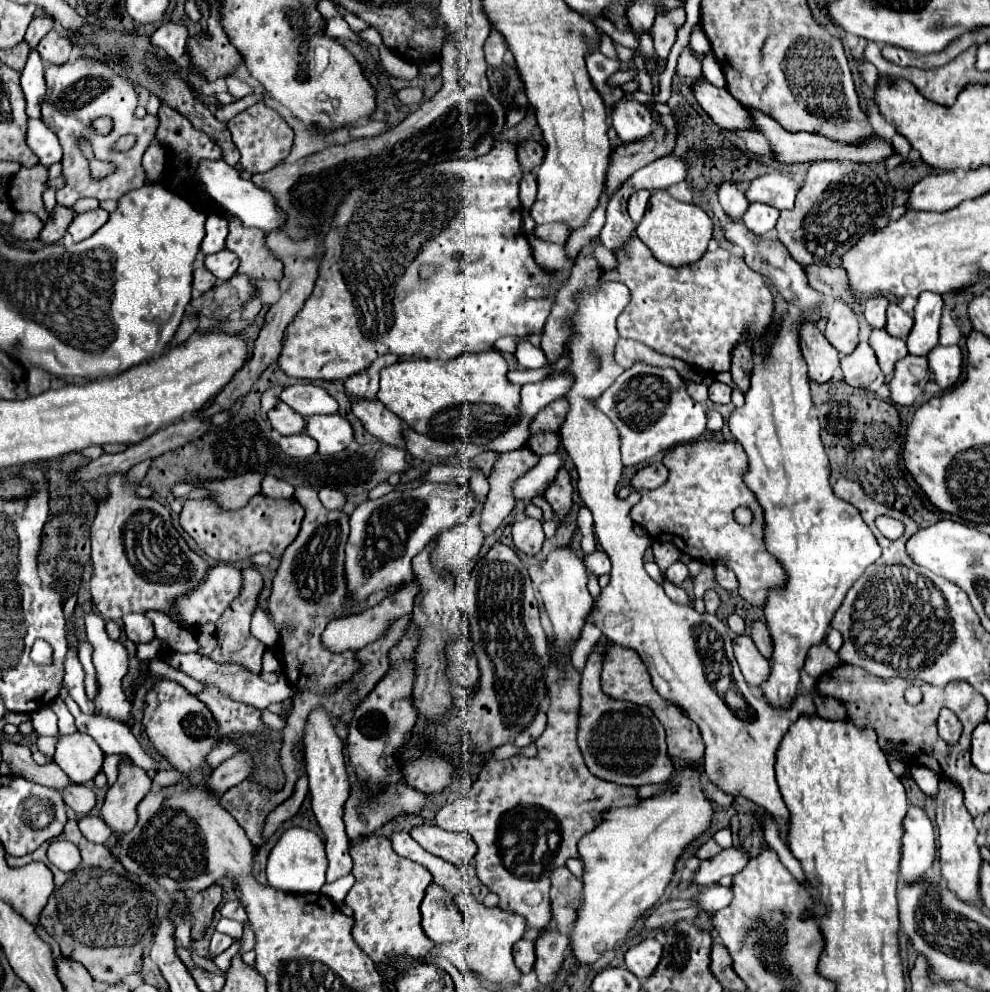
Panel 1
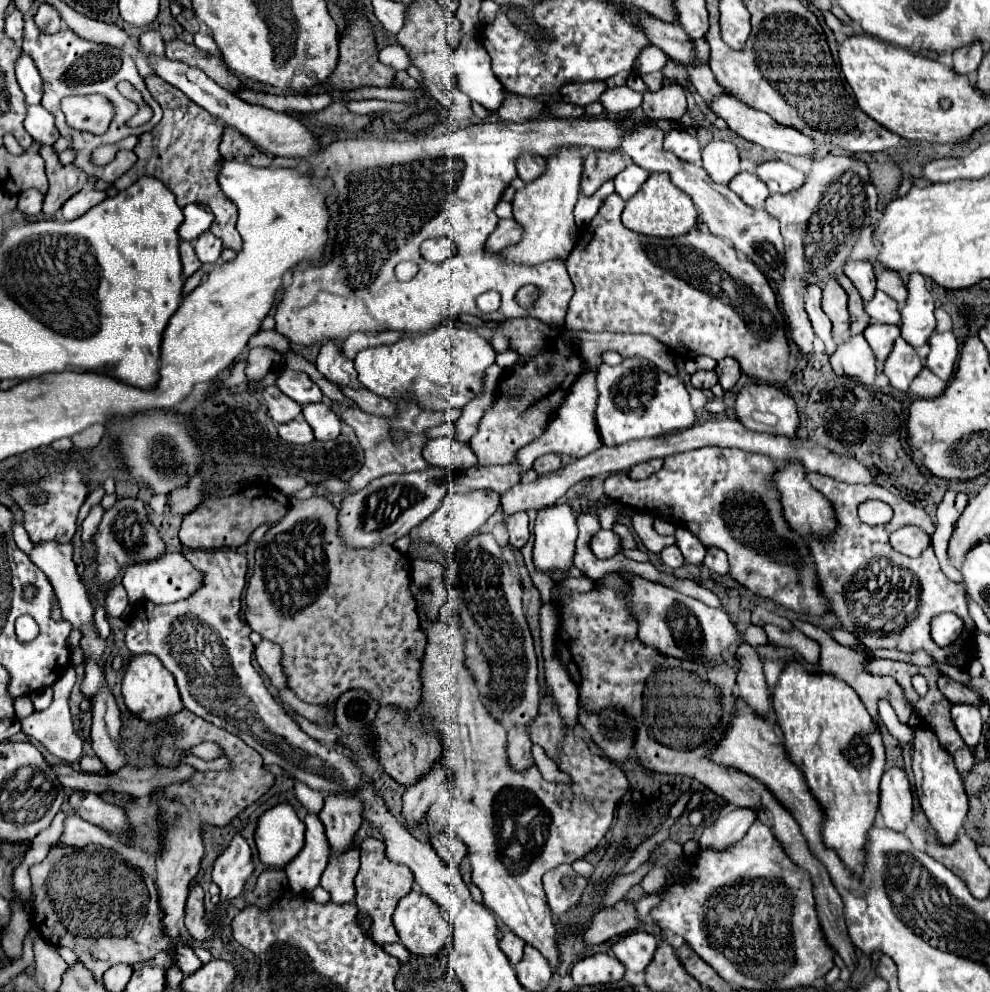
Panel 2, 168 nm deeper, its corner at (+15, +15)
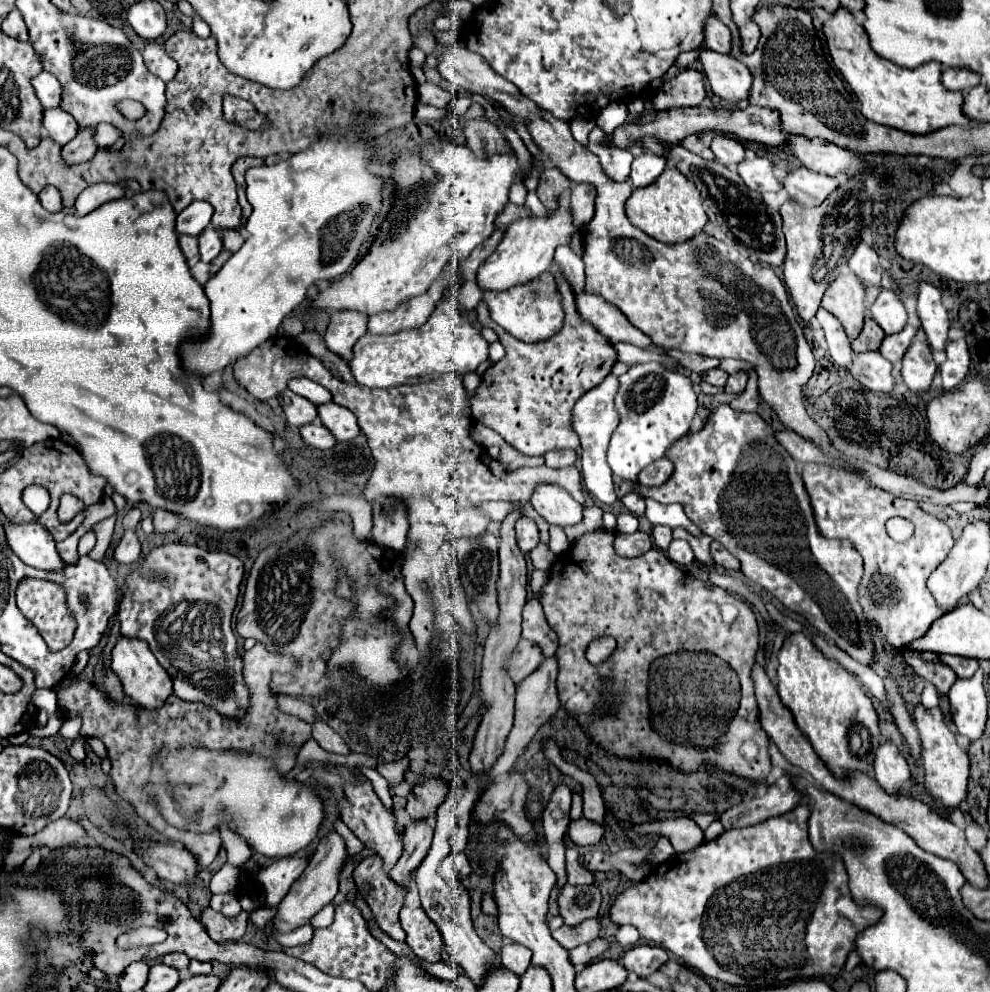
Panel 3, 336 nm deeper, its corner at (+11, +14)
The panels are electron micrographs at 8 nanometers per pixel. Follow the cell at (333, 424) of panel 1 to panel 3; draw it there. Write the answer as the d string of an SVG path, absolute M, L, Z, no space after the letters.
M325 403L317 407L317 413L319 413L319 421L333 433L337 441L351 441L359 435L357 419L349 409L337 403Z

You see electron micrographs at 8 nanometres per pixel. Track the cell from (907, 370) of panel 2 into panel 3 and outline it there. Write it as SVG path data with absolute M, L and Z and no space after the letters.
M925 333L923 340L919 338L916 340L915 336L901 361L901 377L903 377L903 383L913 391L913 393L925 393L931 385L931 379L935 375L935 361L931 357L931 349L927 345L925 339Z

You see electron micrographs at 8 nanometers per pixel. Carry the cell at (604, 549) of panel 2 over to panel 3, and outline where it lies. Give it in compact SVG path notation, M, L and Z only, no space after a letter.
M635 531L631 535L627 533L615 533L615 551L621 557L637 557L651 549L651 539L643 531Z

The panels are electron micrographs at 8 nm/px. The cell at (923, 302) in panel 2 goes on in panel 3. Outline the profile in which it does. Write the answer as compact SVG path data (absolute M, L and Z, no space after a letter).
M929 283L919 285L917 315L921 319L921 329L925 331L931 349L943 351L945 343L947 343L949 317L947 317L947 309L941 303L941 293L937 287L933 287Z

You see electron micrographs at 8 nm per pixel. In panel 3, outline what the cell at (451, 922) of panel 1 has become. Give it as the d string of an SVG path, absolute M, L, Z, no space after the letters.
M401 909L401 927L407 933L407 945L415 951L417 957L425 961L441 961L445 943L441 941L441 933L437 925L429 917L425 917L423 909Z

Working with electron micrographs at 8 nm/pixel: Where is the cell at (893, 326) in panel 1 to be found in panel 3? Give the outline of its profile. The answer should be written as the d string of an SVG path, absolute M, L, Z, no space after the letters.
M883 289L871 307L871 317L889 335L889 333L897 333L905 327L907 311L905 311L905 307L903 307L903 303L895 291Z

